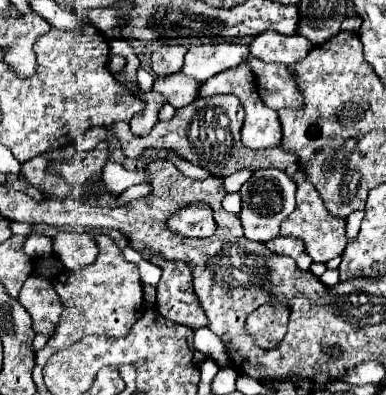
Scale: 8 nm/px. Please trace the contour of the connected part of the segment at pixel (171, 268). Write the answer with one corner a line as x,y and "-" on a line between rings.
142,252
141,256
162,268
162,280
158,282
158,300
156,310
158,314
164,314
164,318
184,324
188,328
206,326
204,312
198,304
198,298
192,288
192,272
186,264
162,260
158,256

